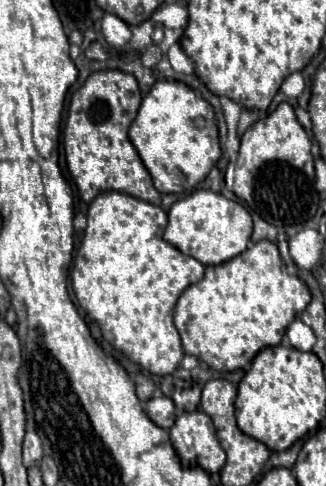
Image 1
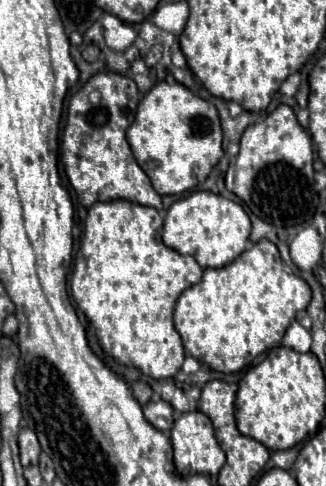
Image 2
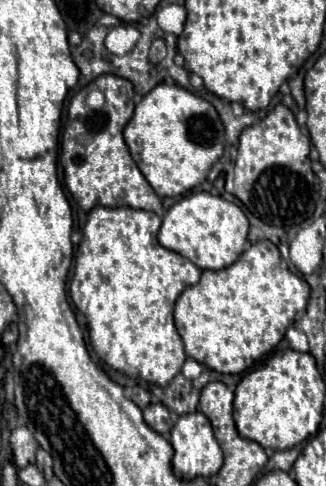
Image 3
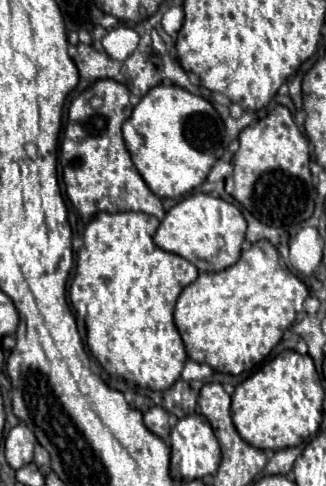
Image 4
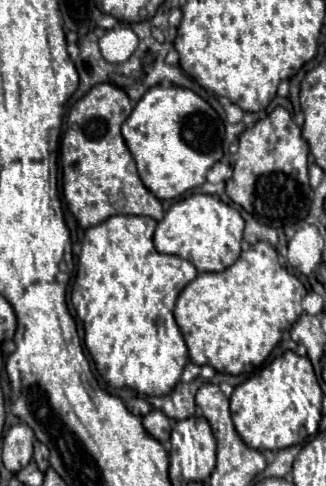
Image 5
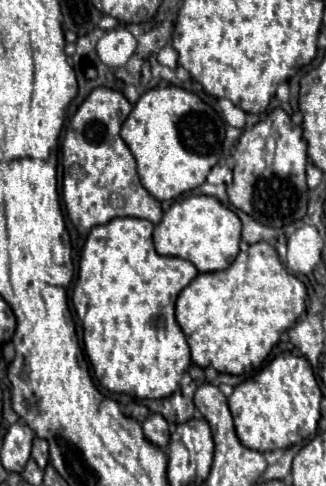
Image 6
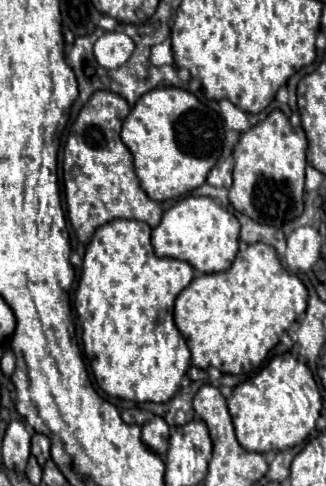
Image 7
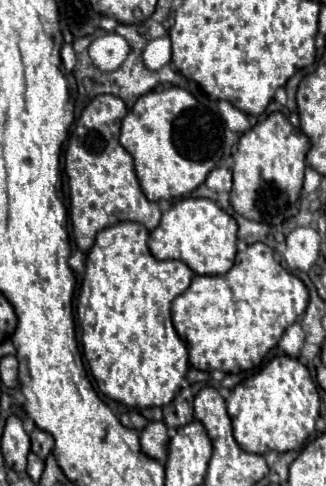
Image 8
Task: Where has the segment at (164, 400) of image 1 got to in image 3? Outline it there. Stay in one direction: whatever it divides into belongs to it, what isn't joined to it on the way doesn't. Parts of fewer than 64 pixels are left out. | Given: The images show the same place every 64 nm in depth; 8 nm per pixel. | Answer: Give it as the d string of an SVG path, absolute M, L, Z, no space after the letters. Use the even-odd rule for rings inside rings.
M152 402L150 406L144 408L144 420L146 424L156 430L158 434L162 434L164 438L170 438L170 428L172 428L172 420L170 420L170 410L164 408L164 404L160 402Z

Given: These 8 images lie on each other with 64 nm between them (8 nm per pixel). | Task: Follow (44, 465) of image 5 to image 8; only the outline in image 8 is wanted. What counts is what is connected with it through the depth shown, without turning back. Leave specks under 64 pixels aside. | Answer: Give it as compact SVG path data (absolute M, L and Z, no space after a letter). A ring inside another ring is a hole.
M34 428L34 432L30 434L30 438L32 438L32 452L34 452L36 456L40 456L40 460L46 460L46 456L48 456L48 454L52 452L52 448L54 448L52 436L46 434L46 432L42 432L42 430L38 430L38 428Z

